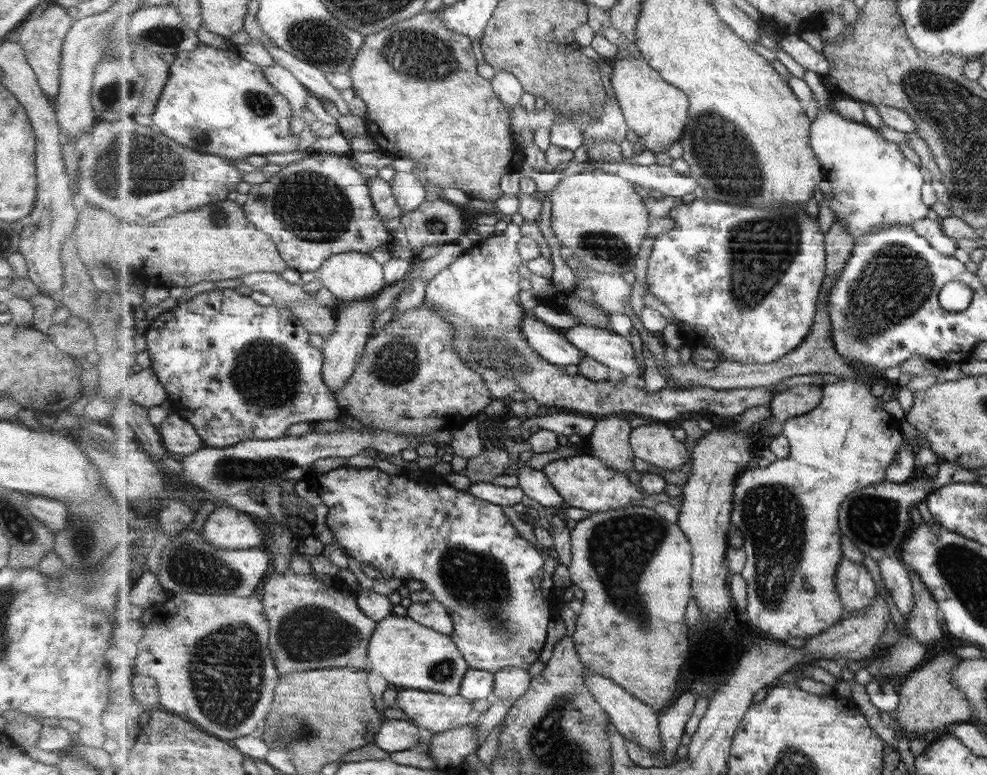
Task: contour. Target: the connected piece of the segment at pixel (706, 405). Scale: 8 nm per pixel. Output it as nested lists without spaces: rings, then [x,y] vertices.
[[[510,222],[502,234],[492,234],[471,246],[467,254],[461,256],[459,260],[428,281],[426,290],[426,305],[452,324],[455,334],[457,334],[454,344],[457,355],[465,361],[465,365],[469,365],[469,369],[473,369],[475,373],[481,375],[491,390],[493,399],[513,400],[513,396],[517,396],[517,391],[521,390],[527,395],[527,398],[534,399],[539,406],[551,408],[551,410],[560,408],[561,411],[581,412],[582,415],[599,418],[607,418],[625,412],[631,416],[640,416],[656,422],[677,420],[683,416],[701,412],[703,409],[724,417],[741,416],[749,408],[766,406],[773,401],[776,392],[770,387],[737,388],[725,391],[701,385],[682,388],[666,386],[651,394],[651,392],[643,390],[643,387],[637,388],[634,380],[629,377],[619,380],[614,376],[609,382],[595,382],[580,372],[573,376],[573,374],[565,372],[564,368],[547,362],[539,352],[532,348],[528,340],[525,340],[524,332],[521,332],[522,322],[528,313],[521,305],[521,284],[519,284],[521,282],[519,268],[525,261],[519,247],[522,238],[521,225]]]

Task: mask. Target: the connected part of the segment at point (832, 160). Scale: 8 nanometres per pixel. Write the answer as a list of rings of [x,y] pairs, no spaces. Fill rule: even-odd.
[[[828,106],[812,122],[811,145],[824,168],[825,179],[830,183],[833,197],[827,199],[836,221],[843,221],[856,240],[868,235],[877,227],[894,224],[912,225],[927,218],[929,207],[921,198],[921,188],[927,182],[925,174],[915,162],[903,156],[897,144],[883,140],[879,132],[867,123],[853,122]]]

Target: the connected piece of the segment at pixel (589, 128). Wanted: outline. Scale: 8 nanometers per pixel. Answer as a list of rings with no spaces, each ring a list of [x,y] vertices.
[[[615,98],[613,100],[606,100],[606,105],[604,108],[604,115],[600,117],[599,120],[593,122],[593,124],[583,124],[581,126],[581,134],[583,134],[583,146],[579,148],[579,150],[575,151],[575,158],[571,160],[571,162],[567,162],[568,168],[570,165],[578,164],[581,162],[585,162],[587,158],[589,158],[587,154],[587,145],[589,143],[597,142],[597,141],[615,141],[615,143],[621,144],[621,142],[625,141],[627,138],[627,132],[629,132],[629,125],[627,124],[625,115],[623,114],[623,110],[619,106],[618,100]]]

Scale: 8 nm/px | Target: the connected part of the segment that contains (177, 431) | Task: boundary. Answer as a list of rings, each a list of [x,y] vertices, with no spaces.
[[[173,413],[161,426],[158,426],[158,431],[170,453],[184,457],[205,447],[204,440],[199,436],[195,425],[176,413]]]

